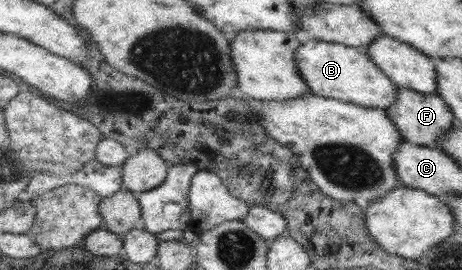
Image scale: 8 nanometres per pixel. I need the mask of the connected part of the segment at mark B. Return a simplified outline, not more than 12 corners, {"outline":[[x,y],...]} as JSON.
{"outline":[[364,49],[295,53],[314,95],[387,109],[400,87]]}

